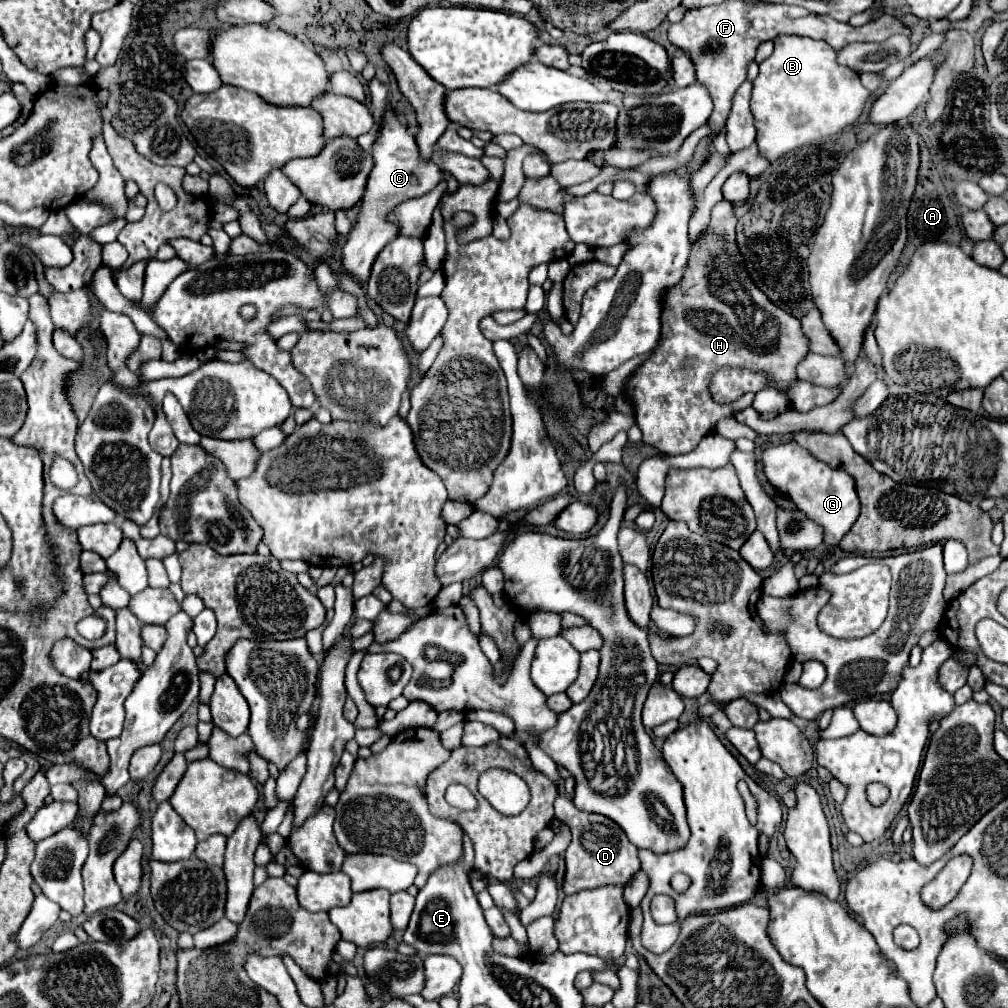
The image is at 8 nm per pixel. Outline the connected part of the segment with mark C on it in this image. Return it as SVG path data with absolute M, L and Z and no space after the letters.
M390 109L390 115L386 115L382 123L378 125L376 141L372 145L372 159L374 159L374 167L368 177L368 185L366 185L364 199L360 203L360 211L354 219L354 227L348 235L348 241L342 247L342 263L346 271L350 271L358 281L366 281L378 253L392 239L400 235L398 225L388 221L388 215L396 209L396 205L428 193L440 181L446 181L451 193L456 192L459 188L458 181L452 175L444 175L439 167L436 167L436 163L420 157L416 137L408 131L408 123L400 121L400 117L392 109Z

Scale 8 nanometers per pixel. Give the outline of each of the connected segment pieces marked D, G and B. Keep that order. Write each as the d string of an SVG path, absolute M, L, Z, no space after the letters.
M566 797L556 799L556 817L562 819L572 831L572 843L568 845L566 859L566 875L562 883L562 891L572 895L582 889L594 889L602 885L626 885L634 873L640 871L638 849L628 841L626 833L608 817L586 813L574 807L574 803Z
M796 443L768 447L762 455L762 461L768 481L784 495L788 495L794 501L794 505L800 511L804 511L812 521L822 525L824 543L828 547L836 547L860 515L860 501L852 477L844 471L834 471Z
M778 35L774 39L772 55L760 63L760 73L752 81L750 107L756 119L756 143L764 157L776 161L778 157L810 143L840 133L844 127L858 121L864 103L868 99L868 89L860 83L860 77L836 63L836 51L826 43L800 35Z

